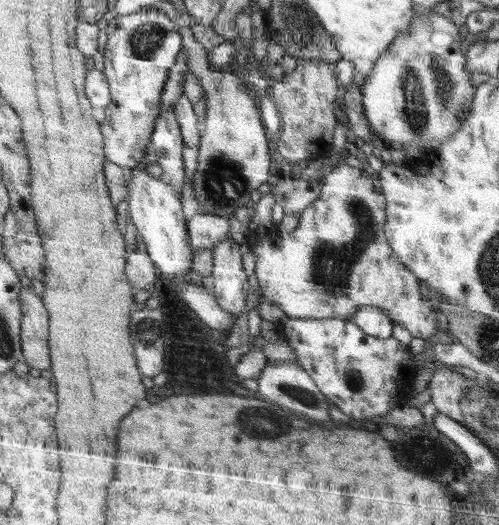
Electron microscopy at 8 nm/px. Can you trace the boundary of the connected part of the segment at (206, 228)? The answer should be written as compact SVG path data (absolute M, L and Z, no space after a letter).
M200 212L190 218L187 225L193 253L201 249L212 249L230 235L231 226L227 217Z

